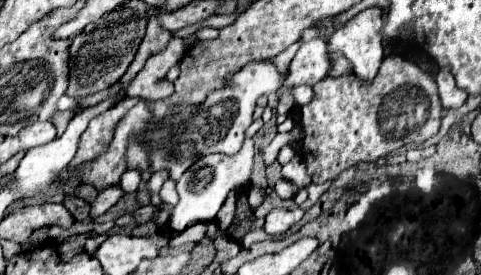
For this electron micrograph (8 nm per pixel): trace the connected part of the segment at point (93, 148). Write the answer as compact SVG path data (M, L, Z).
M123 98L117 102L115 108L99 114L97 118L93 118L89 122L89 128L85 130L85 134L81 136L81 142L79 142L79 150L71 162L71 166L81 166L81 164L87 164L89 160L97 158L99 154L105 152L105 146L107 142L113 138L113 130L115 130L115 124L121 120L121 116L139 102L139 98Z

